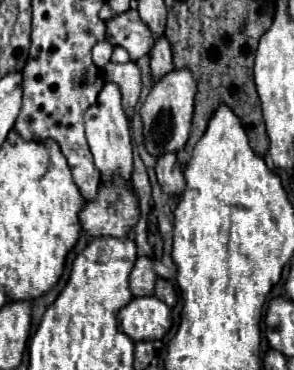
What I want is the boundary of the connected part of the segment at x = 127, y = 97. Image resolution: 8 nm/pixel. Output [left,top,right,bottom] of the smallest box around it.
[104,62,140,112]

